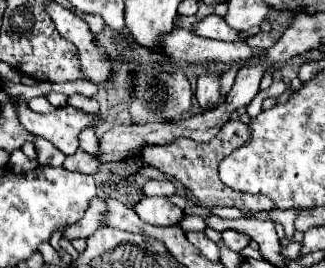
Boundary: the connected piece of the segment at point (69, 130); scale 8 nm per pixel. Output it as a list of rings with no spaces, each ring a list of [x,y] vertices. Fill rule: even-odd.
[[[17,103],[17,117],[29,133],[51,141],[65,155],[73,155],[77,151],[79,147],[77,137],[83,129],[93,127],[93,125],[97,127],[101,121],[99,113],[89,115],[71,105],[59,107],[49,115],[41,115],[41,113],[31,111],[27,103]]]

